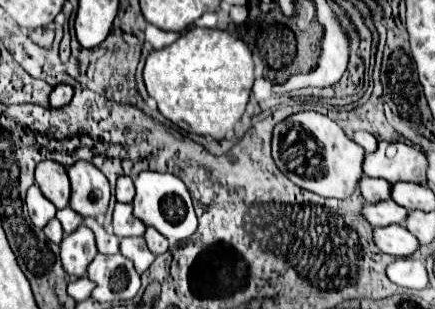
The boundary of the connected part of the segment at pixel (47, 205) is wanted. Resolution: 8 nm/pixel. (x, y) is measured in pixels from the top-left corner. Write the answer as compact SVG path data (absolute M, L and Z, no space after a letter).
M35 184L27 192L27 208L29 208L29 216L37 228L43 228L49 220L55 218L55 212L57 212L57 208L37 190Z

